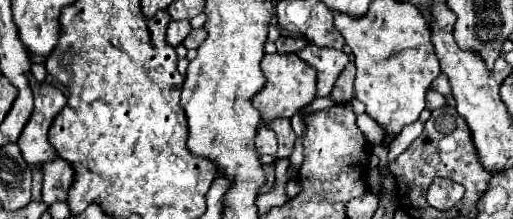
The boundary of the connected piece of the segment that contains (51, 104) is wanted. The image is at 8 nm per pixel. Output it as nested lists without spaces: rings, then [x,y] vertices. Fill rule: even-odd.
[[[30,76],[30,84],[34,90],[34,112],[18,138],[18,146],[22,150],[24,160],[30,166],[40,168],[46,162],[58,158],[56,150],[48,142],[48,128],[54,116],[66,106],[66,96],[48,82],[38,84],[32,76]]]

